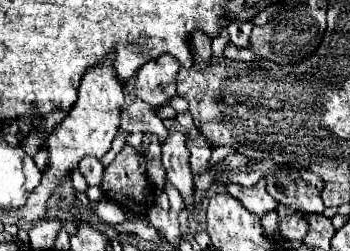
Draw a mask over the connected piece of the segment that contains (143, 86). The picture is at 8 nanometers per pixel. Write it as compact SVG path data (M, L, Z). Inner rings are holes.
M160 56L156 60L146 62L136 74L136 98L150 104L152 110L166 106L170 98L176 96L178 68L180 62L176 62L174 56Z

